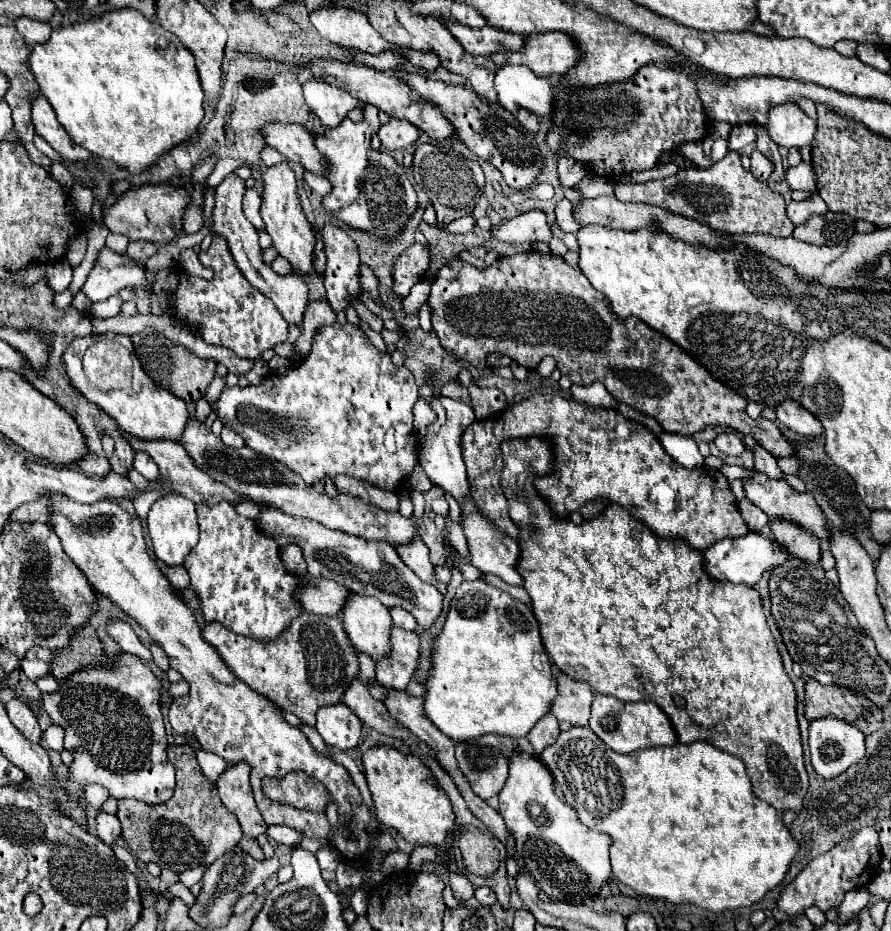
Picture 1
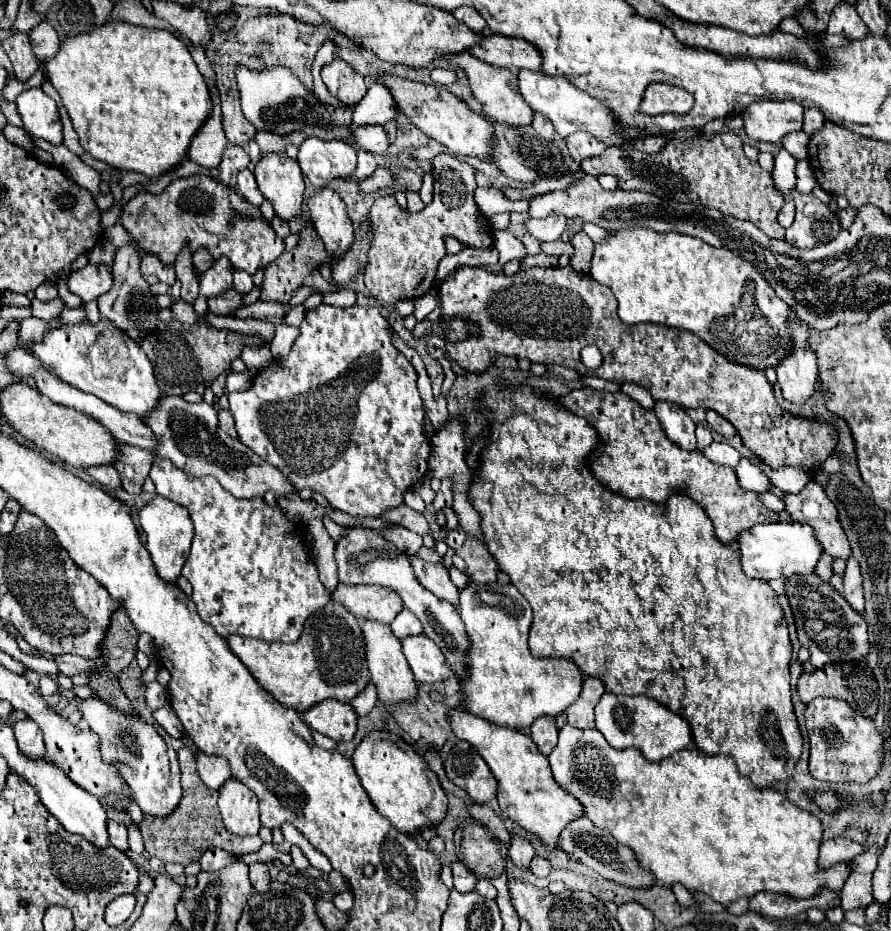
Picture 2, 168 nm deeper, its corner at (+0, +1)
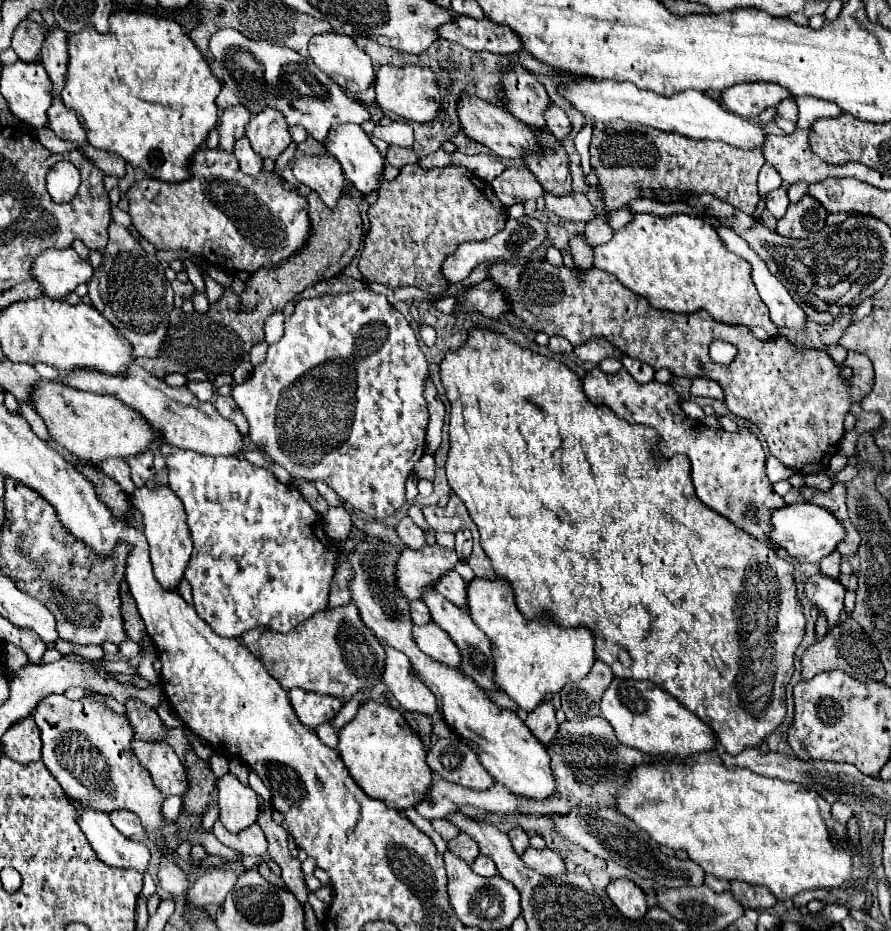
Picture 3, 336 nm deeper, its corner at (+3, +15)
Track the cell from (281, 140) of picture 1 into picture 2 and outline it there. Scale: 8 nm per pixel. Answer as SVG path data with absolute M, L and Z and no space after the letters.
M308 137L300 145L298 163L316 189L324 189L336 177L350 177L356 171L356 149L344 141L322 141Z

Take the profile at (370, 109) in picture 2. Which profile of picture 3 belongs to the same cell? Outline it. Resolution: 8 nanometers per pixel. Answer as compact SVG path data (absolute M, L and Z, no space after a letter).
M381 65L375 69L377 77L375 77L375 93L377 93L377 103L381 105L381 109L393 111L403 119L411 119L411 121L431 121L439 115L439 87L437 81L431 73L431 69L423 69L423 67L389 67L389 65Z

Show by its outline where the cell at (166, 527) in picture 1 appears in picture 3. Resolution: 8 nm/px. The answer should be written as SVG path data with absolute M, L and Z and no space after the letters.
M155 485L155 487L137 487L129 495L129 501L135 509L143 513L145 537L149 541L151 563L157 581L165 589L175 589L179 579L183 577L189 555L193 551L193 543L189 541L189 529L185 525L185 509L181 505L181 499L167 485Z

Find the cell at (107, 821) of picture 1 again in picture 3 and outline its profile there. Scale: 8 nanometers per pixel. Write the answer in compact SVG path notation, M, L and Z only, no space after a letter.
M117 809L117 811L109 813L109 817L111 817L111 823L113 823L113 825L119 829L119 833L125 835L125 837L135 837L135 835L143 833L143 827L141 827L139 817L133 815L133 813L129 813L129 811Z

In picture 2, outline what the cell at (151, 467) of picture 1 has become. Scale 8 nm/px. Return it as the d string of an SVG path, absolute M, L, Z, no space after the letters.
M154 459L150 479L162 497L176 501L190 511L190 519L194 523L194 539L182 575L194 589L192 601L196 603L202 621L212 625L222 639L228 639L236 633L264 641L294 643L304 629L304 621L332 599L330 591L318 579L318 569L304 525L290 521L280 505L272 507L264 499L236 499L234 495L228 495L228 491L224 491L220 483L216 483L216 479L210 475L188 475L188 471L180 471L168 459Z

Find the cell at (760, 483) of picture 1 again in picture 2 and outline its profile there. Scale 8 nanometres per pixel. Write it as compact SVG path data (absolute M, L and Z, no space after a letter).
M810 481L802 493L786 495L784 501L786 511L792 515L792 521L808 523L814 527L816 537L828 555L840 557L844 561L852 555L850 543L838 519L836 505L824 495L822 485Z

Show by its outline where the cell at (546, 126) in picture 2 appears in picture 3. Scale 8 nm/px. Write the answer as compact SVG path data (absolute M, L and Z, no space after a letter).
M549 105L549 109L545 111L545 121L547 121L547 129L559 139L563 141L569 131L571 131L571 121L569 117L563 113L563 109L555 107L555 105Z

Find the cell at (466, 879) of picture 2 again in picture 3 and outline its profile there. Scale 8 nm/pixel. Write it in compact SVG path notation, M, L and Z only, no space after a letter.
M459 833L455 839L451 839L451 841L447 843L447 849L449 849L455 857L463 859L467 865L471 865L471 863L477 859L477 855L479 855L477 843L475 843L469 835L465 835L465 833Z

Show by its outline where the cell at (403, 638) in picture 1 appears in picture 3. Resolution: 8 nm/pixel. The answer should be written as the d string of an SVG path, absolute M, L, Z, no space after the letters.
M427 623L423 627L413 627L413 639L417 643L417 647L427 653L431 659L449 665L449 667L457 667L461 661L461 655L457 653L457 647L453 645L453 641L449 641L449 635L443 629L437 629L437 625Z

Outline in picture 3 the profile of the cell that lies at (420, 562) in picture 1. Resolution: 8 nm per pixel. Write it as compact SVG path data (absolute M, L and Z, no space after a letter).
M449 571L445 573L443 577L437 579L435 583L435 589L449 601L453 601L455 605L463 607L465 605L465 581L455 573L455 571Z

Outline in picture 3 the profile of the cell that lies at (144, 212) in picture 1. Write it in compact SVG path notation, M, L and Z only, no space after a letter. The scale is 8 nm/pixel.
M199 149L191 161L191 177L181 183L165 183L153 177L137 181L129 191L129 215L133 219L135 229L157 249L163 251L191 251L207 259L211 265L225 267L229 271L247 269L253 273L259 267L275 267L285 257L297 253L301 245L307 241L309 233L309 217L305 197L299 197L295 191L285 191L281 187L281 179L271 173L261 171L261 177L245 177L241 173L237 159L233 153L225 153L219 149Z

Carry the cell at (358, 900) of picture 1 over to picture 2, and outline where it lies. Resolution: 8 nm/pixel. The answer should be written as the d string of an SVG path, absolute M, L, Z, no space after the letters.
M344 891L344 893L336 893L332 903L340 909L340 911L350 911L352 909L352 893L350 891Z

